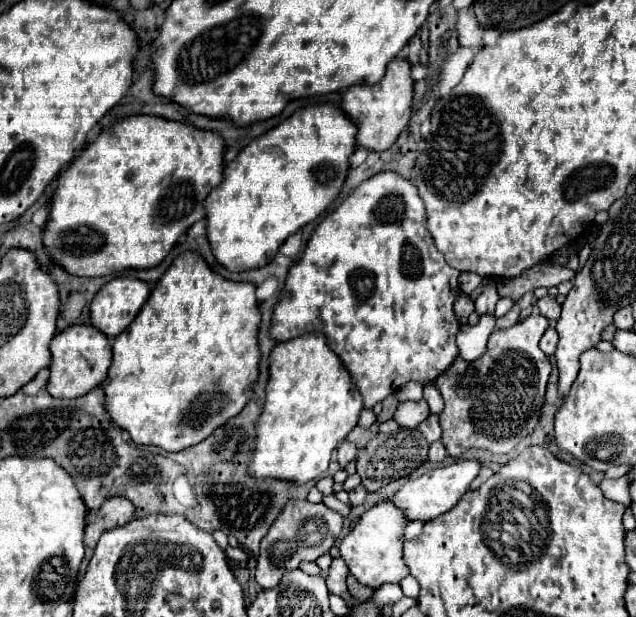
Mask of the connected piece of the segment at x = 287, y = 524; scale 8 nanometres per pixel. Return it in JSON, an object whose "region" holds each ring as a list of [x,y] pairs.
{"region":[[[289,501],[283,513],[271,525],[267,537],[261,541],[261,555],[255,569],[255,579],[261,587],[275,587],[287,571],[299,569],[303,561],[315,561],[319,555],[327,553],[331,545],[335,545],[343,527],[343,517],[323,503],[309,501]]]}

